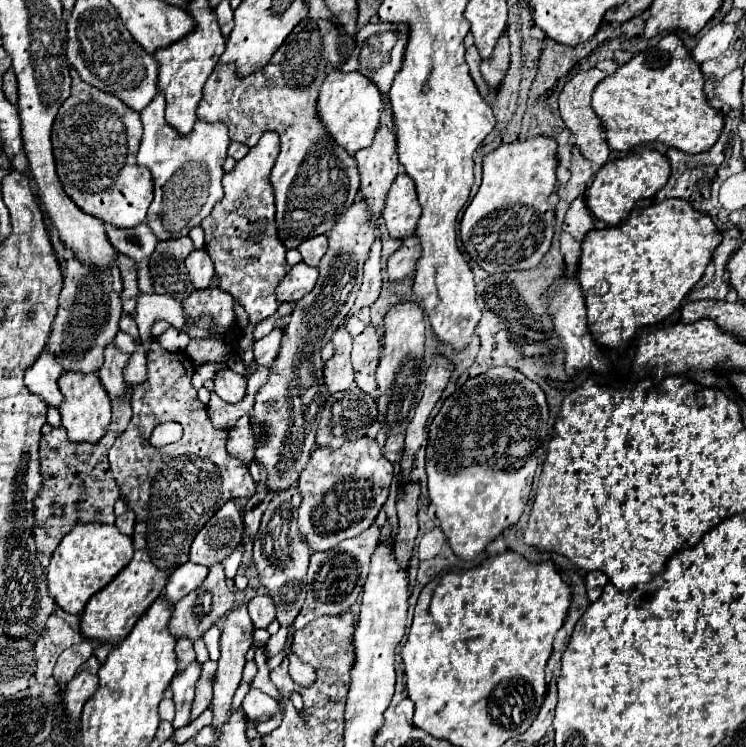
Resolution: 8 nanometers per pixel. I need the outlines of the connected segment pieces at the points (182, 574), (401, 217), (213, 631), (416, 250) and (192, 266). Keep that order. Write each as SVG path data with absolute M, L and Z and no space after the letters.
M186 562L182 566L178 566L174 570L174 574L170 576L166 590L164 590L164 600L174 606L176 602L180 602L188 592L192 592L194 588L198 588L204 580L206 580L208 568L198 566L194 562Z
M398 174L386 194L386 208L382 212L386 230L392 238L412 236L420 218L420 204L416 196L414 180L406 174Z
M218 626L210 628L210 630L204 634L204 644L206 644L208 652L210 652L210 660L216 662L216 660L220 658L220 628L218 628Z
M412 236L412 238L406 238L402 248L398 248L390 258L388 258L388 266L386 266L386 272L390 276L390 284L396 284L396 282L402 282L412 270L414 270L414 264L420 256L420 246L418 246L418 240Z
M194 250L186 258L186 270L190 276L190 282L196 290L206 290L214 278L214 266L208 258L206 250Z

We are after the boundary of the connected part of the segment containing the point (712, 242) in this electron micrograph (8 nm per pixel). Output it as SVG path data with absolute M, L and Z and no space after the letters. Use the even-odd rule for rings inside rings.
M670 198L648 208L634 208L622 224L590 230L582 240L578 280L586 298L588 330L592 338L602 346L622 350L634 338L638 328L664 322L704 276L704 270L712 260L712 252L720 242L720 230L712 222L710 214L692 208L688 200L680 198Z

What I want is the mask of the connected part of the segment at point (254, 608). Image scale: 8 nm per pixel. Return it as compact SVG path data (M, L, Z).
M256 594L250 602L248 602L248 614L252 618L254 628L268 628L274 622L274 602L268 594Z

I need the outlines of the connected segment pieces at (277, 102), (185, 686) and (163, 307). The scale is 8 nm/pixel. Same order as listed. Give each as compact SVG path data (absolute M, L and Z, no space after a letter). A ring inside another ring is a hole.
M304 18L302 24L298 24L284 44L276 50L272 56L270 64L266 64L260 72L248 76L248 78L238 78L234 64L218 64L216 70L210 74L202 100L198 104L198 120L212 124L212 122L222 122L228 126L230 140L246 144L249 148L255 146L262 134L266 130L274 130L280 136L282 150L276 158L276 164L272 168L272 186L274 186L274 196L276 196L276 224L278 224L278 236L284 242L286 248L296 248L304 240L316 236L316 234L326 234L332 224L336 224L336 216L344 212L348 206L352 206L358 186L360 186L360 174L356 168L356 160L346 154L344 148L336 146L326 130L320 126L320 120L316 116L316 96L318 90L326 78L326 66L338 68L338 62L344 62L348 52L352 52L352 44L356 38L346 38L346 48L342 50L342 32L340 28L330 22L330 20L310 20Z
M192 662L182 674L176 674L172 678L172 692L174 692L174 706L176 706L176 718L172 722L172 726L178 730L182 726L186 726L190 722L190 706L194 700L194 684L200 676L200 664Z
M144 294L138 296L138 308L134 314L134 320L140 330L140 339L147 353L150 349L150 328L156 320L166 320L176 328L184 328L184 316L182 316L182 306L178 300L170 296L160 296L160 294Z

